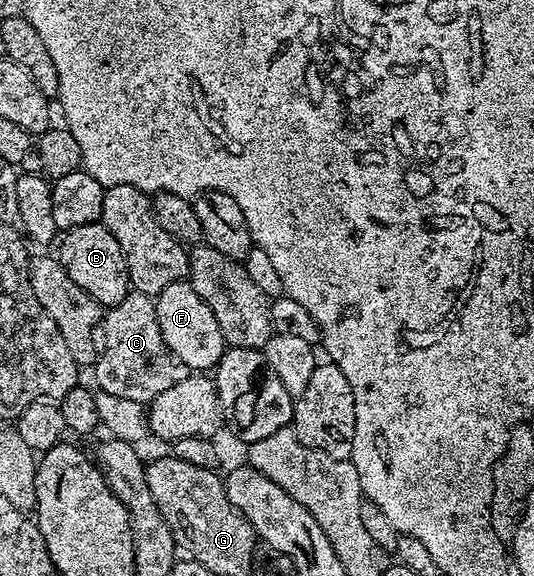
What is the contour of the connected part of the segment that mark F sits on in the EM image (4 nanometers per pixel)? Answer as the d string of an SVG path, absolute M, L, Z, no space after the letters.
M188 279L171 282L167 290L157 295L155 318L159 318L159 331L163 334L163 342L171 346L171 354L175 354L175 358L179 358L191 370L216 369L227 347L223 330L219 330L219 322L215 322L211 306L207 306L207 302L203 302L203 298L195 294Z

